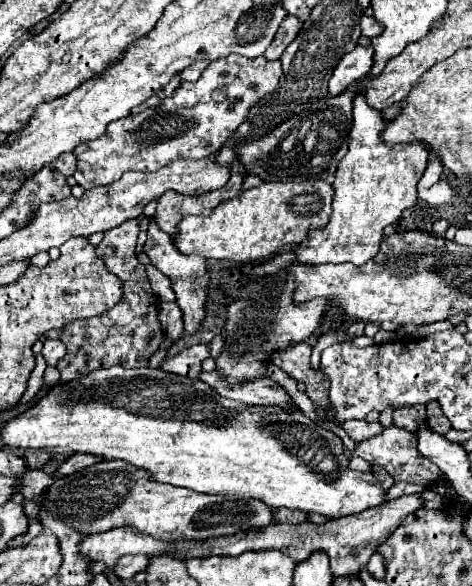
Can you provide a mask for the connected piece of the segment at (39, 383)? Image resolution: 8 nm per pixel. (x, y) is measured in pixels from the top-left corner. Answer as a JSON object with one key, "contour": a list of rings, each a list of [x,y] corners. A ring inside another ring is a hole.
{"contour":[[[41,353],[35,356],[35,360],[35,368],[31,373],[27,389],[19,401],[20,404],[24,404],[30,401],[43,386],[43,374],[47,367],[47,363]]]}

